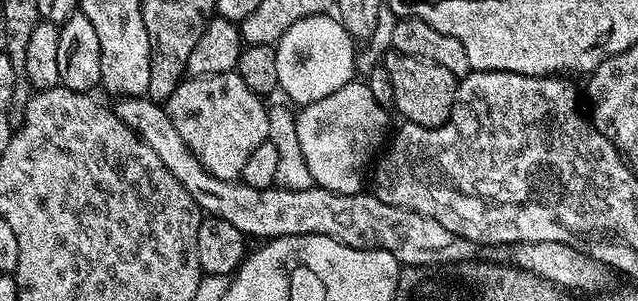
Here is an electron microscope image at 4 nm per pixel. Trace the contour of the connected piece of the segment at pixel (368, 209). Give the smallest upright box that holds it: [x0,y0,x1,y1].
[113,95,479,267]

